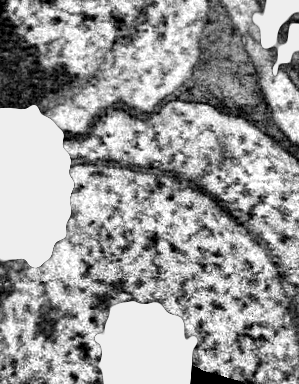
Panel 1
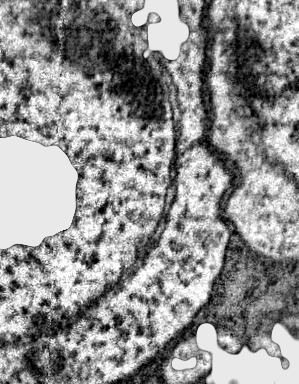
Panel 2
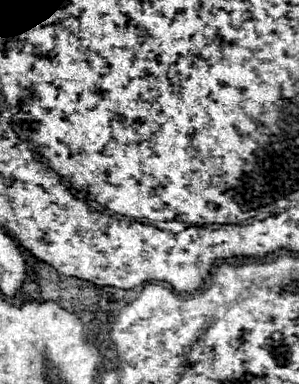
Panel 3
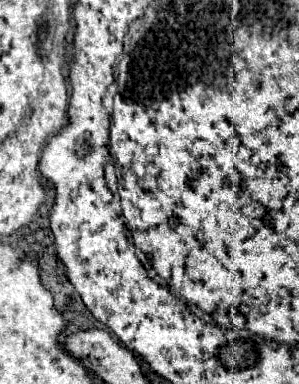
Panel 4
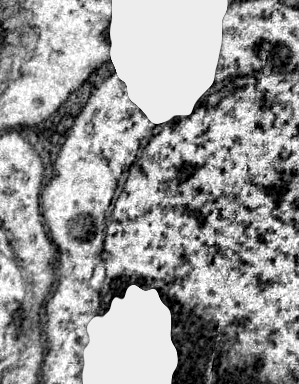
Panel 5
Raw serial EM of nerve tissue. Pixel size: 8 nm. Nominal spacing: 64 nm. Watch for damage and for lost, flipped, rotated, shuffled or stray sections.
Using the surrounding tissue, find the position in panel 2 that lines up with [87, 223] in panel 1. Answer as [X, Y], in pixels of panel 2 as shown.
[113, 138]

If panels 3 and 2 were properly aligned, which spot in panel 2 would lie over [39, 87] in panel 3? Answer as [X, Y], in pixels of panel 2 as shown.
[23, 303]

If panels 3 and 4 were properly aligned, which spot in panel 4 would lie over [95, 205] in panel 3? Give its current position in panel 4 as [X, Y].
[139, 247]

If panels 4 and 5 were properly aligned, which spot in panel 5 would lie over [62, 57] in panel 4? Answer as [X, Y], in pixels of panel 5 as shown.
[47, 315]

